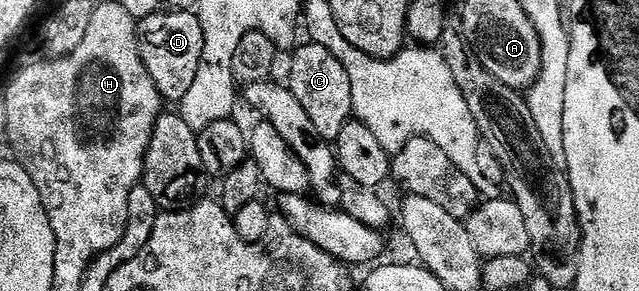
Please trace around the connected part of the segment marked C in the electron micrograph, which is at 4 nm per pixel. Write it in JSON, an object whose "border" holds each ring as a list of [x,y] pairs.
{"border":[[[311,42],[302,44],[291,53],[293,54],[292,73],[289,74],[288,80],[286,79],[287,87],[292,89],[294,98],[302,102],[302,110],[310,114],[310,122],[314,122],[314,130],[318,130],[322,139],[335,142],[338,134],[342,134],[342,126],[346,126],[354,116],[350,78],[342,62],[338,62],[338,58],[334,58],[334,54],[326,50],[326,46],[318,46]]]}

